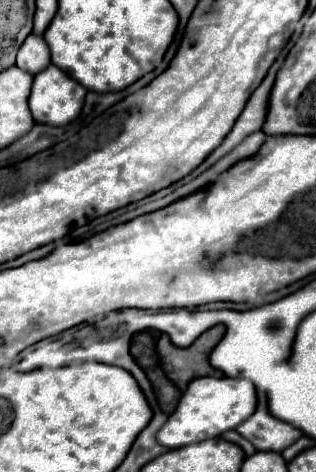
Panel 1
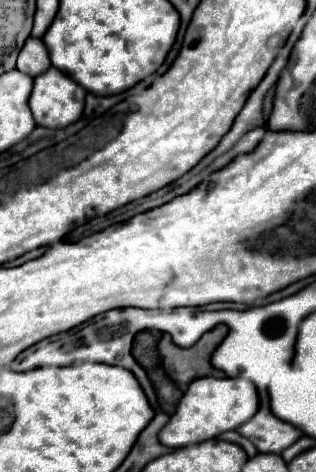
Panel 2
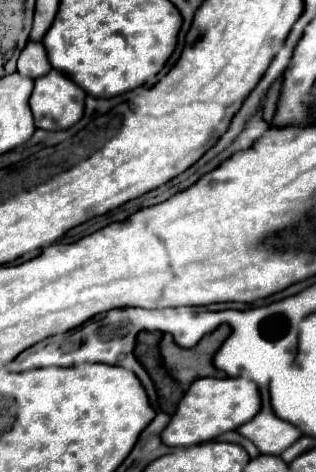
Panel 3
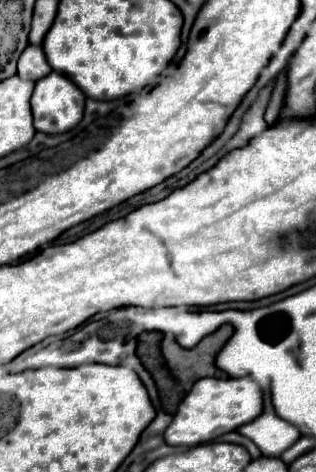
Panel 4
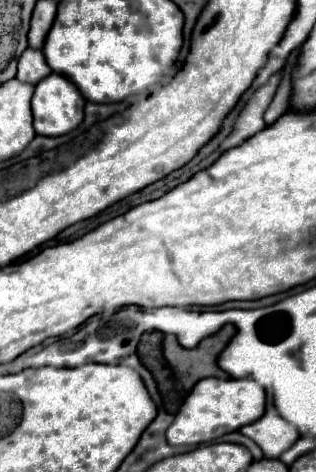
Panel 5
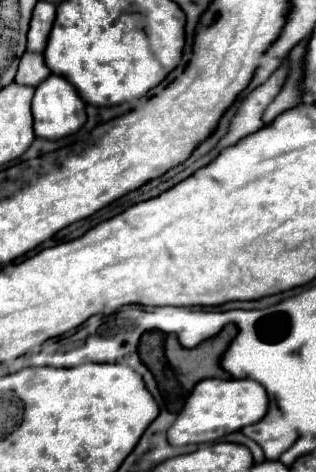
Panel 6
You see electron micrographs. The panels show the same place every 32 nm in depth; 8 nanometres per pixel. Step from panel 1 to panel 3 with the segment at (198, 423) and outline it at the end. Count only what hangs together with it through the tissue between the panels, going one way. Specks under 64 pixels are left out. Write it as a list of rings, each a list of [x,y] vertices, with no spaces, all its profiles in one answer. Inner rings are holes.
[[[198,378],[198,380],[192,382],[188,392],[180,400],[176,414],[172,416],[170,424],[162,430],[160,438],[166,446],[202,444],[202,442],[218,438],[224,432],[236,430],[240,424],[246,424],[248,420],[252,420],[252,416],[256,416],[258,410],[260,410],[260,394],[258,394],[258,386],[252,380],[248,380],[248,378]]]

